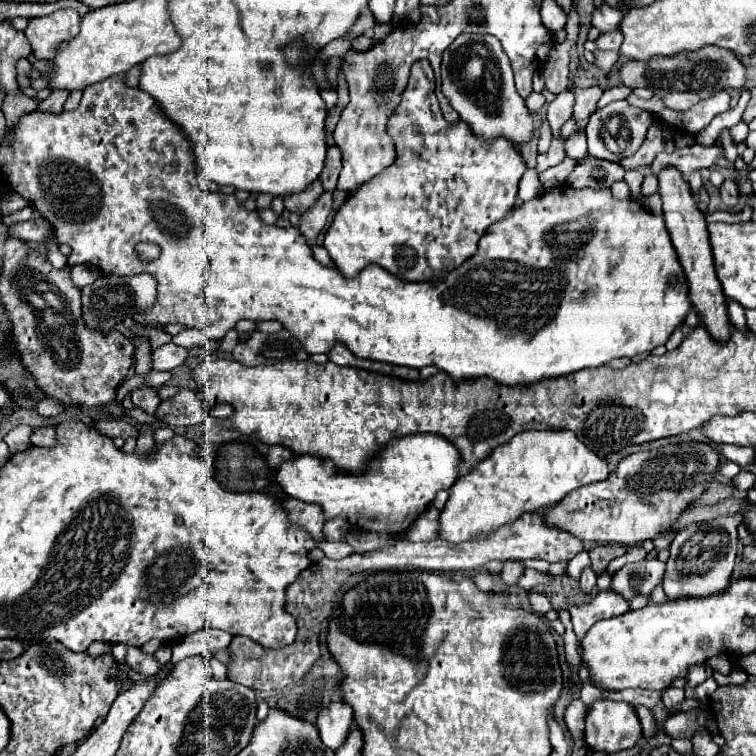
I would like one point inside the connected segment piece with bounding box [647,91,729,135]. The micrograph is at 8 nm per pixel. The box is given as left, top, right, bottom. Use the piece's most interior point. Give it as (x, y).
(698, 117)

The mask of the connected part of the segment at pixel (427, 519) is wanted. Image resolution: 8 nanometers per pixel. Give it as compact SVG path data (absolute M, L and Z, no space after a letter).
M429 505L419 515L419 519L415 519L415 523L409 527L407 539L413 543L435 539L437 537L437 519L439 519L439 509L435 505Z

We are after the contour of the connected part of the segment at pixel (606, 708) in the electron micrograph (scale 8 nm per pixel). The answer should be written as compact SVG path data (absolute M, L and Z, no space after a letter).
M597 699L585 717L585 743L591 751L617 753L631 749L641 739L641 723L635 707L611 699Z

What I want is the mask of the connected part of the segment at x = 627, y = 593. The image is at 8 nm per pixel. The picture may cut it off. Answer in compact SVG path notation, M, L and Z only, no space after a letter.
M659 559L627 563L623 569L615 573L611 589L621 593L627 601L631 601L631 597L637 593L649 597L651 591L663 581L663 573L665 573L665 563L661 563Z

